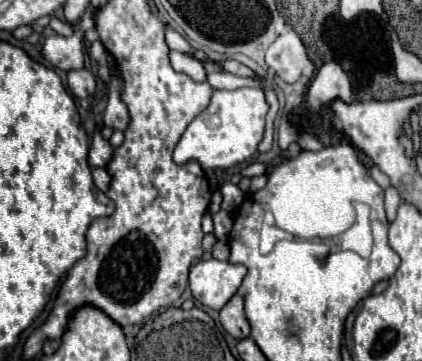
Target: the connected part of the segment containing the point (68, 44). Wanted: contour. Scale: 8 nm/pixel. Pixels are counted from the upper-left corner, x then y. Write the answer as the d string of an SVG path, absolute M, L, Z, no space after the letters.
M81 30L73 36L49 36L43 44L43 56L47 62L51 62L55 68L61 68L65 72L81 70L85 66L85 54L83 54L83 34Z

